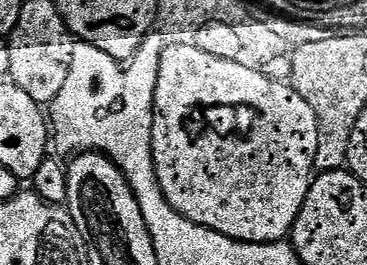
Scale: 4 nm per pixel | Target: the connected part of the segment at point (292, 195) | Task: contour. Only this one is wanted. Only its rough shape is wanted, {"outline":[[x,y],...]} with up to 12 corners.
{"outline":[[195,43],[160,56],[152,158],[190,223],[282,241],[318,123]]}

